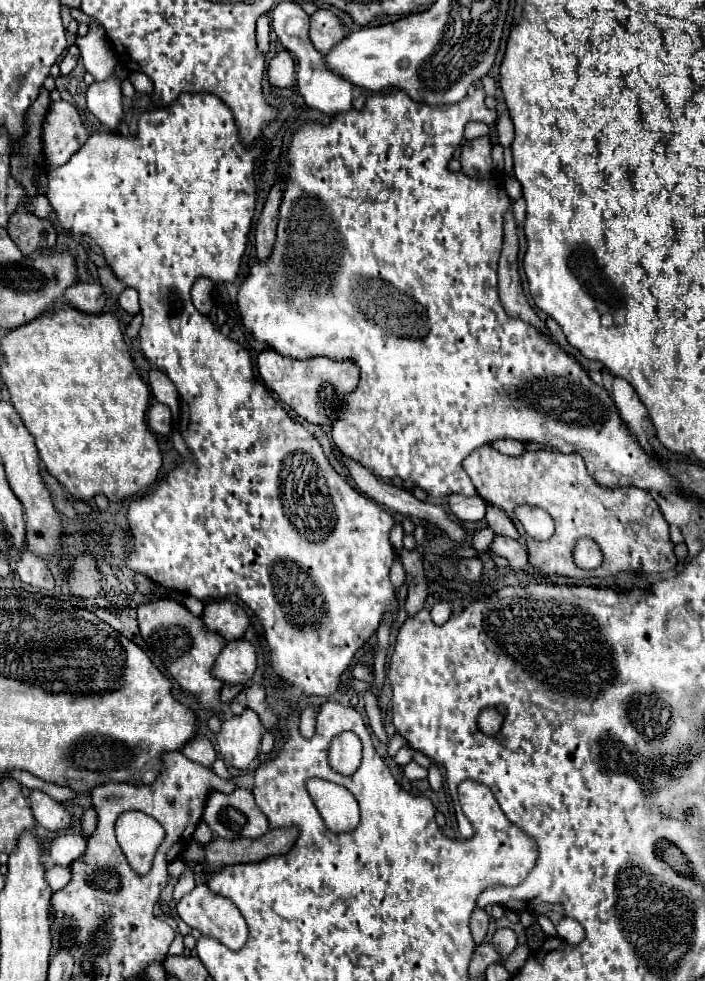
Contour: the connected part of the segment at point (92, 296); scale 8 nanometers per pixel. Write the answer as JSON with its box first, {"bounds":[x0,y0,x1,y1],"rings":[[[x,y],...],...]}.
{"bounds":[66,282,104,314],"rings":[[[76,282],[66,290],[66,302],[86,314],[98,314],[104,308],[104,290],[98,282]]]}

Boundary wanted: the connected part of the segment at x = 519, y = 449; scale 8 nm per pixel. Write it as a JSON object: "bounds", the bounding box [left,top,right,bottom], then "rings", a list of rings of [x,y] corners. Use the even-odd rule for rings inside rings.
{"bounds":[490,440,524,456],"rings":[[[494,440],[494,442],[490,442],[490,446],[508,456],[518,456],[524,452],[524,444],[518,440]]]}

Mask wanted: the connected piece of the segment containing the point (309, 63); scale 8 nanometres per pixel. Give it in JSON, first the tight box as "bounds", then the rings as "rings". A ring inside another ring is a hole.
{"bounds":[270,2,352,114],"rings":[[[280,2],[272,10],[272,18],[274,18],[274,22],[270,22],[270,26],[274,28],[278,40],[282,42],[282,46],[288,52],[292,52],[294,58],[298,58],[296,86],[298,86],[298,92],[304,98],[306,106],[320,110],[324,114],[336,114],[336,112],[350,110],[352,84],[348,80],[342,80],[340,76],[334,76],[334,72],[330,72],[324,66],[324,56],[312,46],[312,42],[308,38],[308,22],[310,22],[308,14],[296,2]]]}

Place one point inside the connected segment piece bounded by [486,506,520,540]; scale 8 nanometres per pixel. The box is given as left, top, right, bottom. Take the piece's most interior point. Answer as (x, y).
(502, 525)

